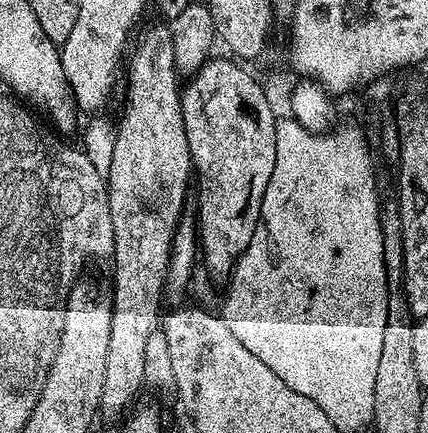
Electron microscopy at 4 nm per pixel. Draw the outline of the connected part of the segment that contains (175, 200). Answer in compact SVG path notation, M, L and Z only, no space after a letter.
M168 25L149 29L138 44L129 64L129 90L127 111L117 126L115 143L111 153L107 183L107 203L113 224L115 241L115 290L111 309L111 335L109 348L112 350L113 376L123 385L126 393L135 396L145 383L145 344L149 336L160 325L159 300L164 296L168 258L171 255L171 237L181 221L179 213L187 198L187 181L193 177L189 140L185 136L182 95L179 87L175 61L173 60L173 40Z

